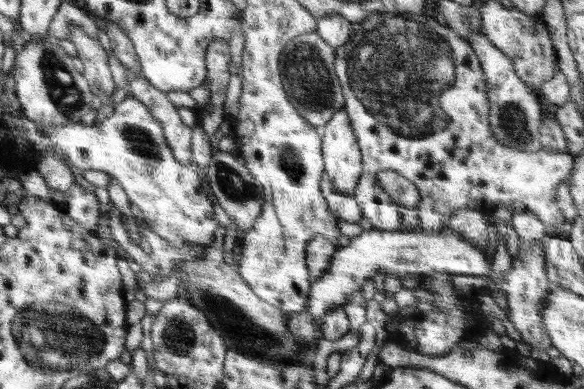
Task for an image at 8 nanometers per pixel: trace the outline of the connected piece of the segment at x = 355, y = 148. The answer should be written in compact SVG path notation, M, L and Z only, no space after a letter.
M340 109L332 115L330 122L326 123L320 130L325 177L332 181L334 188L338 190L338 194L344 194L344 196L354 196L356 184L361 177L361 153L356 135L349 122L348 113L345 109Z

